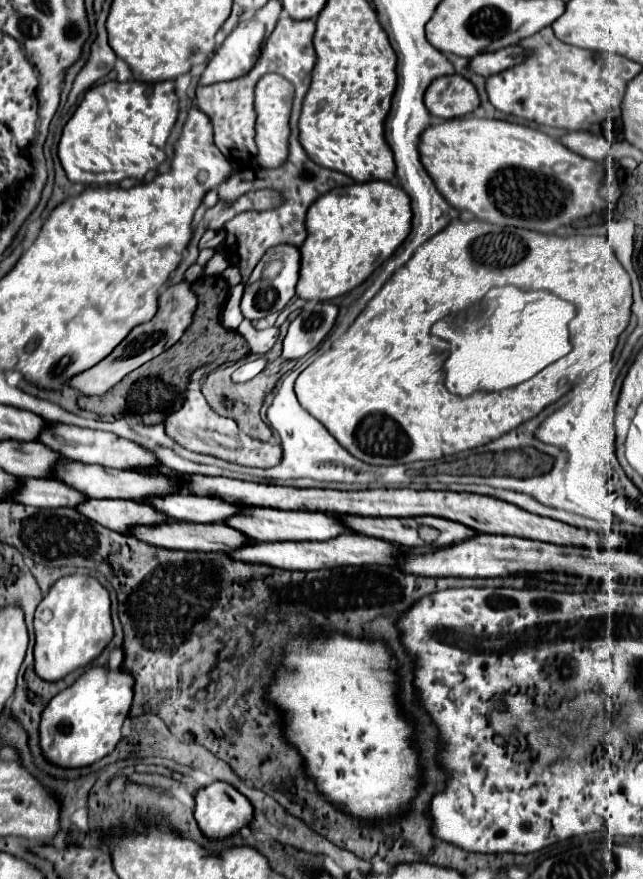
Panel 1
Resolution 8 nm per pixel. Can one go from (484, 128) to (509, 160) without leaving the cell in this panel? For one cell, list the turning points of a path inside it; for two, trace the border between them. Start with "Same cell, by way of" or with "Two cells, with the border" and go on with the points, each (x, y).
Same cell, by way of (489, 152)

